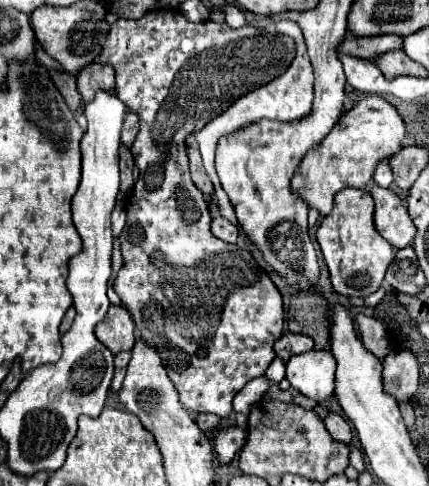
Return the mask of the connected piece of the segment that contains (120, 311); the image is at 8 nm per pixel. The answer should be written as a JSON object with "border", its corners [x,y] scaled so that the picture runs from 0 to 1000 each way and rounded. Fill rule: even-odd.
{"border":[[[256,628],[242,660],[224,669],[224,693],[266,730],[280,722],[303,722],[312,714],[312,660],[284,628]]]}

